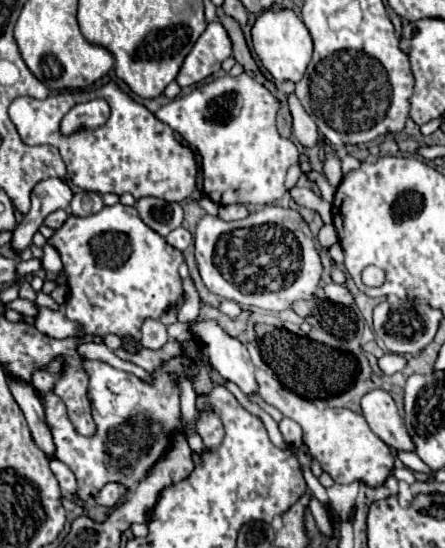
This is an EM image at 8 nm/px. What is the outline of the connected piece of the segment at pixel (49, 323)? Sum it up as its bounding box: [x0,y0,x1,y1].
[34,307,82,339]

